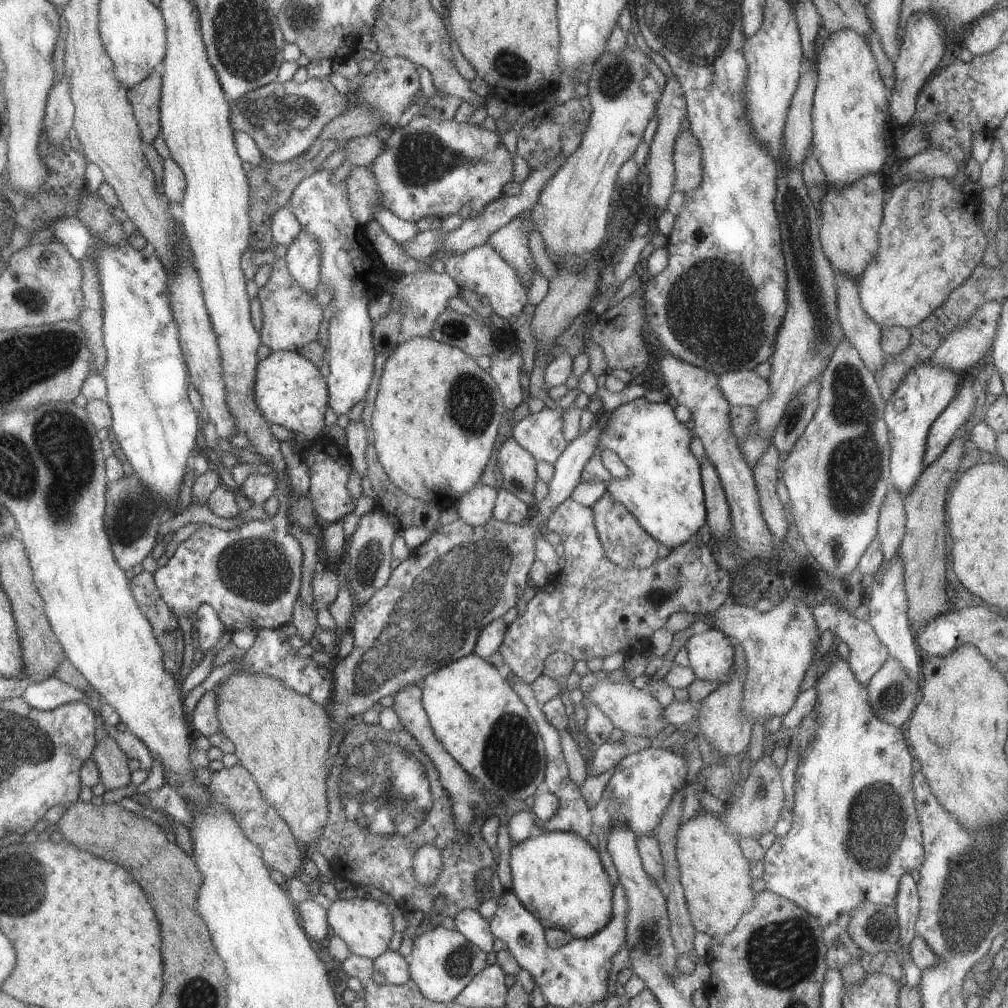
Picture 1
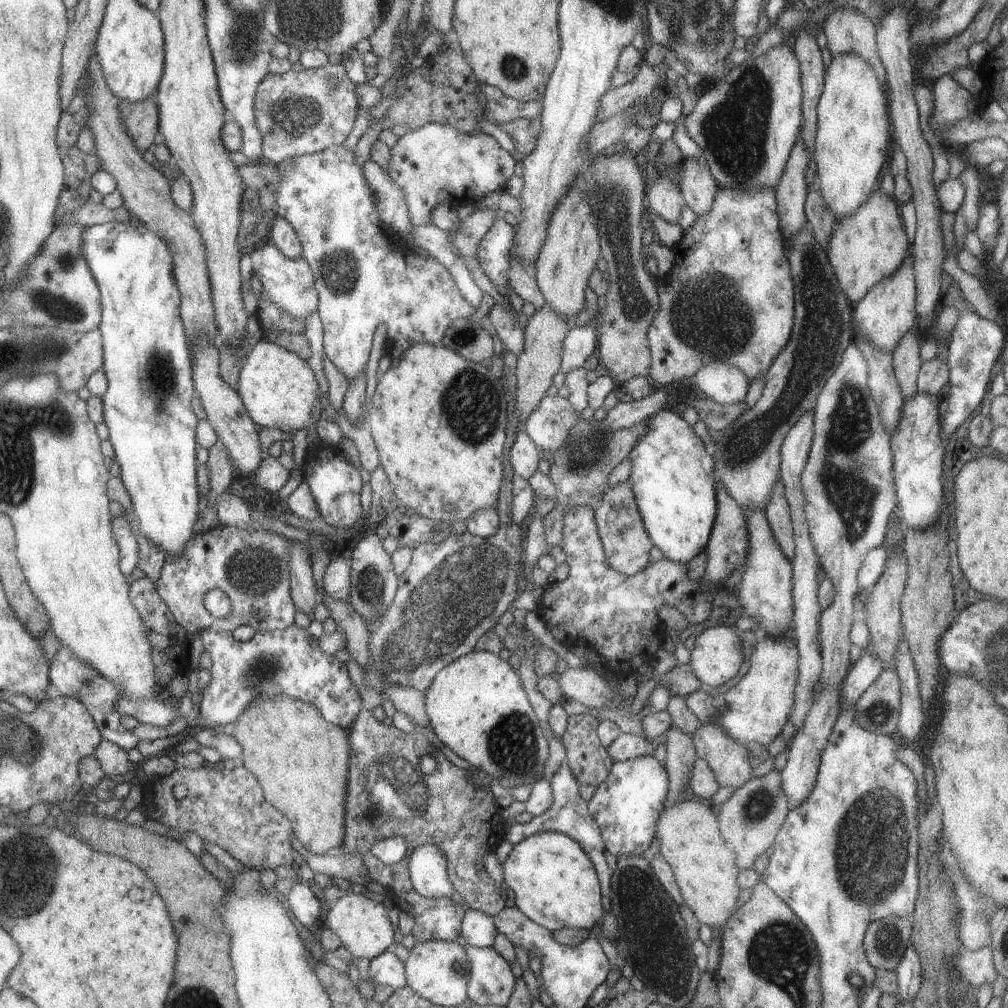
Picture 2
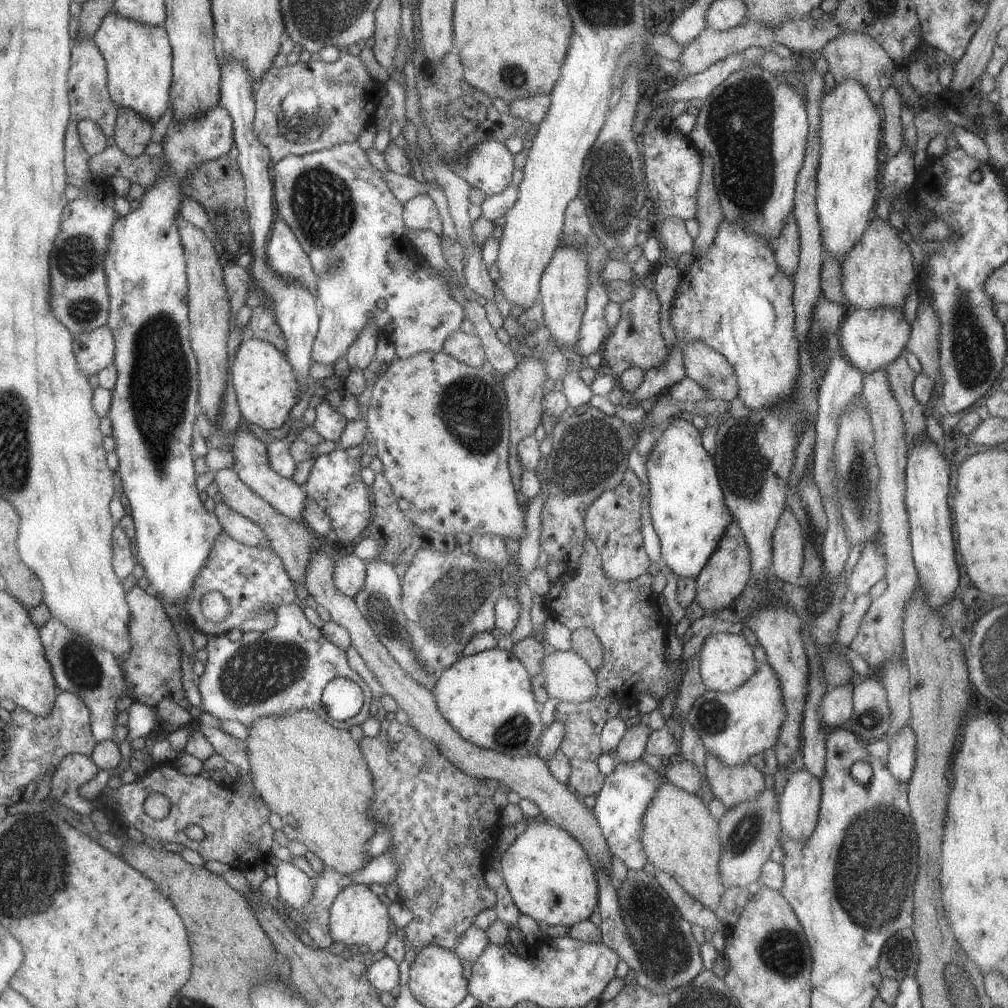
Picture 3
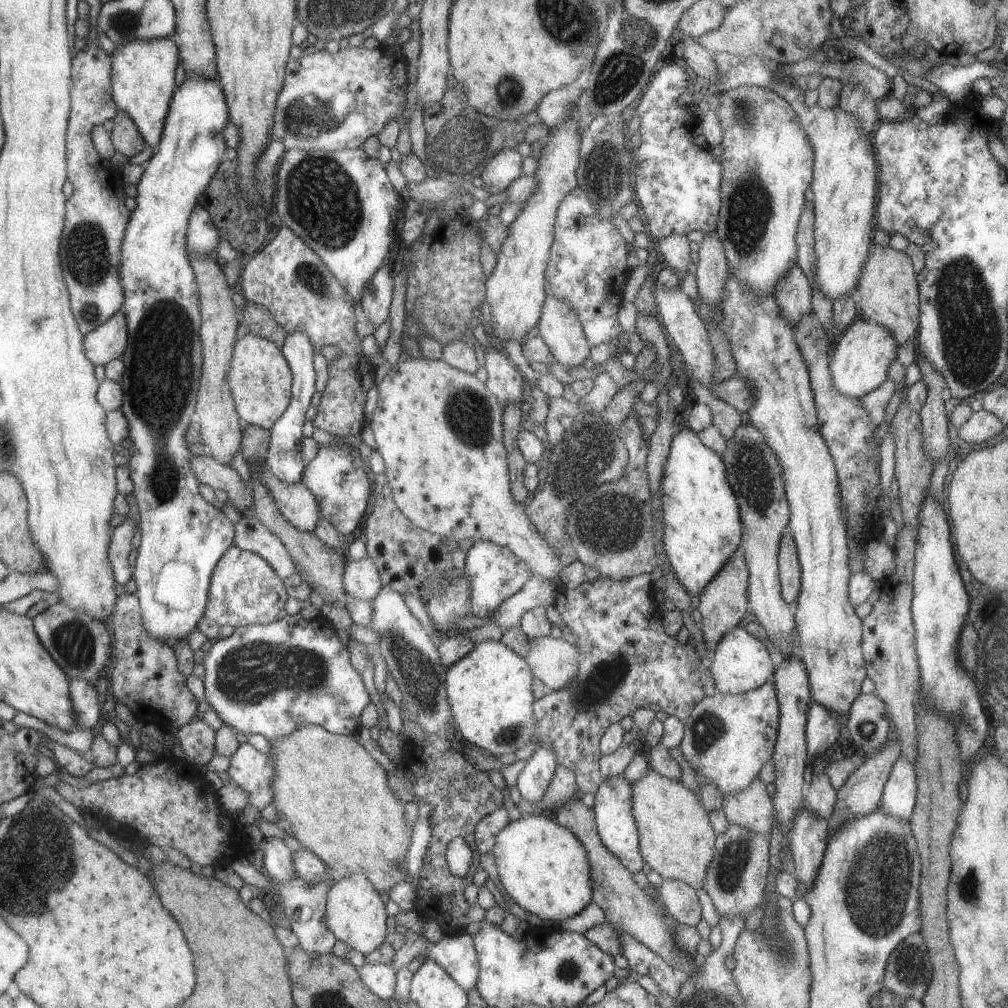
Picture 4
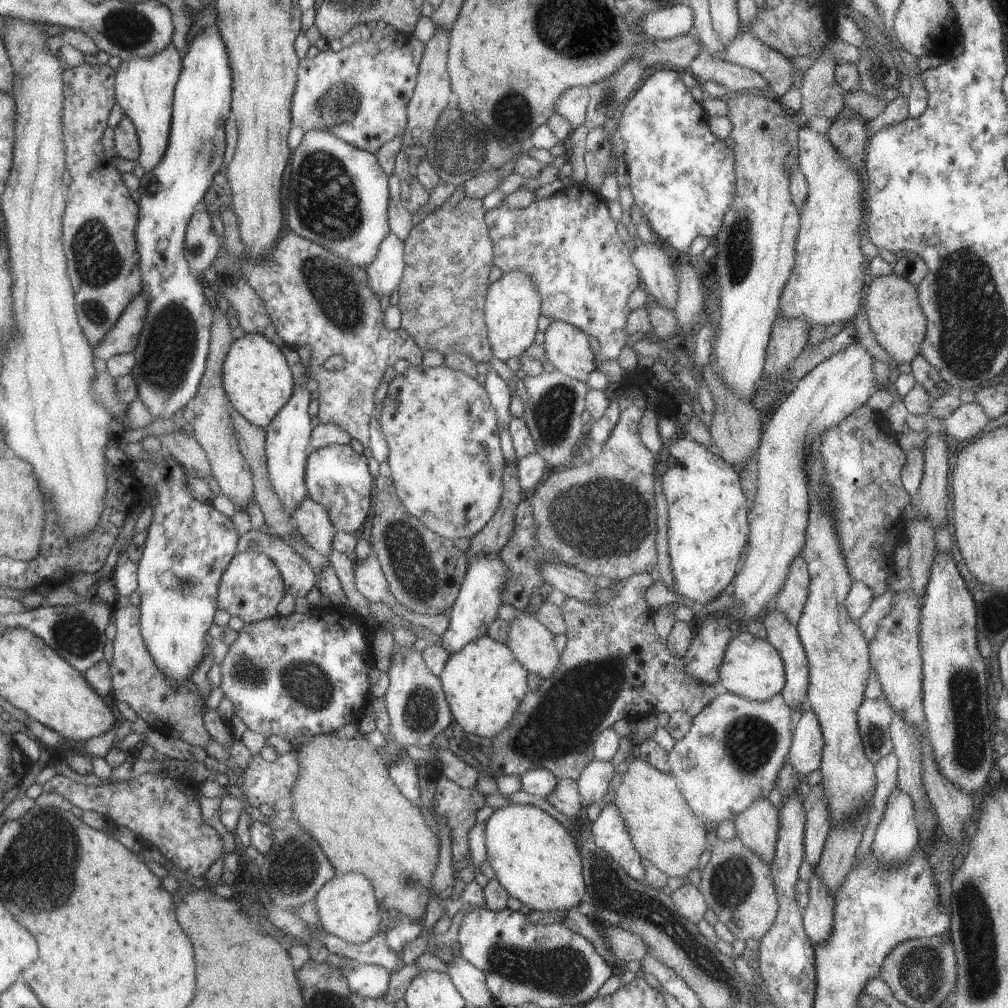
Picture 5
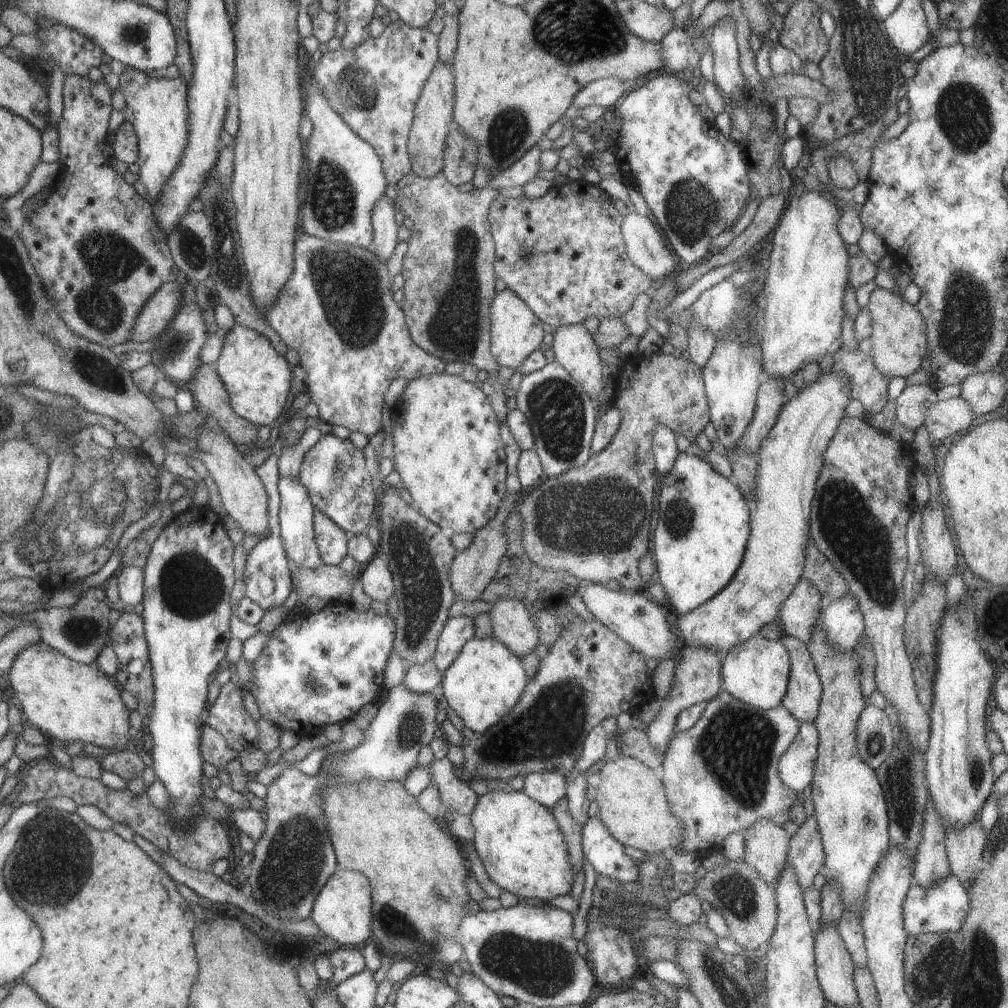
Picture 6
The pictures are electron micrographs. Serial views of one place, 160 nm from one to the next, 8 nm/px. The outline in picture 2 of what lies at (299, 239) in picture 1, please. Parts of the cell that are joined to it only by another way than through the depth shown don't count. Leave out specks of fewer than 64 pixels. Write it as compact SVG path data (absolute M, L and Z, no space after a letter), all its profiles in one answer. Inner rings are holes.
M261 244L249 251L253 274L260 280L262 289L269 300L282 308L294 319L304 319L316 310L318 296L314 287L314 278L307 261L301 257L286 257L277 247Z

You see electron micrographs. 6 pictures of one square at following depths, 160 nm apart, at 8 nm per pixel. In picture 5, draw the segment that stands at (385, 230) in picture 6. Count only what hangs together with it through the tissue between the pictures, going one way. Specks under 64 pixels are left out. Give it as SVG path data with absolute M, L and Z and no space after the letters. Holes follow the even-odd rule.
M387 233L380 242L374 261L364 268L367 286L378 300L398 290L404 269L403 247L403 241L394 233Z

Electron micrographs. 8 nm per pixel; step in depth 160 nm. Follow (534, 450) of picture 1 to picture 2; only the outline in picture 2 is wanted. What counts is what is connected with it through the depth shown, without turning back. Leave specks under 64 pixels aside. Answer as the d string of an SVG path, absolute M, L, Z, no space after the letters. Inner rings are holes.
M544 396L521 424L521 429L549 456L567 440L569 429L581 416L567 399Z

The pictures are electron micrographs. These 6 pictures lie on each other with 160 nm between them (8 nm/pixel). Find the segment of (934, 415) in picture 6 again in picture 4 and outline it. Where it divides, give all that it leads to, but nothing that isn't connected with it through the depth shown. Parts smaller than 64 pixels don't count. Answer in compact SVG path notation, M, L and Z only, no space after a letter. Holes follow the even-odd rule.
M985 409L972 412L967 421L958 429L954 429L955 434L969 444L981 444L995 434L999 434L1001 430L1003 424L999 422L999 418Z

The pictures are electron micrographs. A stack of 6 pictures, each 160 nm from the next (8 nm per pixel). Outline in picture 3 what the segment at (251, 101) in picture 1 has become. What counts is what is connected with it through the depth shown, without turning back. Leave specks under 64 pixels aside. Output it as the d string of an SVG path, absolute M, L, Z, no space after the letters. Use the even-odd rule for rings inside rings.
M343 52L343 56L331 63L323 62L321 59L313 57L307 63L298 61L296 64L287 64L281 68L271 67L269 70L267 70L267 72L265 72L265 74L263 74L263 76L261 76L261 78L259 78L259 82L257 82L257 84L254 86L254 114L251 130L253 130L253 134L255 134L255 138L259 140L259 143L263 144L263 146L269 150L269 156L271 156L272 164L278 162L288 155L307 155L317 151L331 149L339 145L355 143L362 130L373 124L372 121L374 120L377 105L380 101L380 99L376 97L378 90L379 86L377 82L375 82L373 77L371 77L371 75L368 73L359 56L353 56L353 54L349 54L349 52Z

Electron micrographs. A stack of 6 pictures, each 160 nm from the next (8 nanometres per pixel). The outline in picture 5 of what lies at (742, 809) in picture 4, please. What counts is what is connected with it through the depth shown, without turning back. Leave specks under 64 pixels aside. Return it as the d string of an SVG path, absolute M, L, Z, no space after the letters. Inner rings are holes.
M757 797L732 818L732 823L736 837L770 866L777 838L777 807L767 798Z

